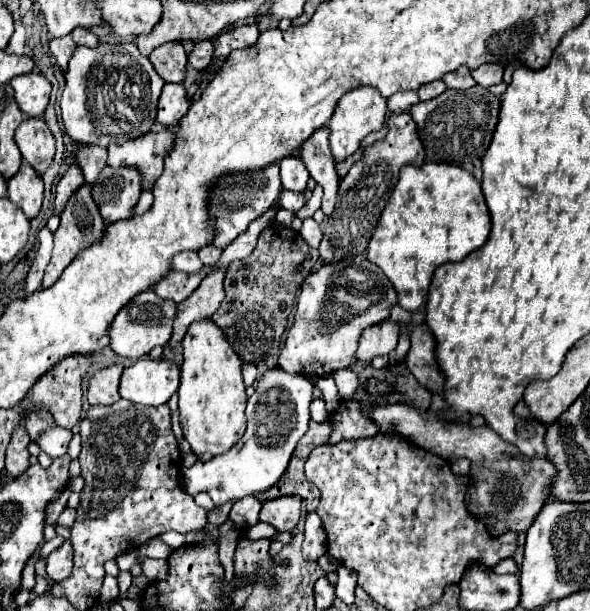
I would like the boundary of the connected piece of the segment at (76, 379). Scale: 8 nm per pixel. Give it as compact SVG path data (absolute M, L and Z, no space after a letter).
M71 356L71 358L61 360L47 374L43 374L39 378L39 382L31 388L31 392L27 394L27 398L19 406L25 406L25 410L27 410L31 406L43 404L43 406L47 406L53 412L55 422L59 426L73 428L79 422L79 418L81 418L81 378L85 376L89 364L91 364L89 358L85 358L85 356Z

